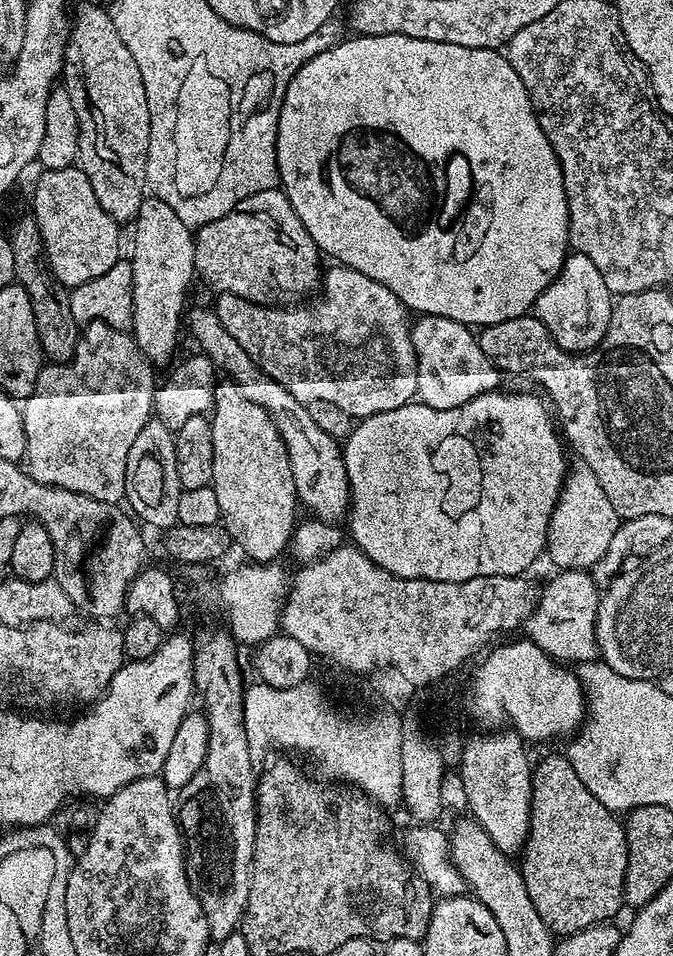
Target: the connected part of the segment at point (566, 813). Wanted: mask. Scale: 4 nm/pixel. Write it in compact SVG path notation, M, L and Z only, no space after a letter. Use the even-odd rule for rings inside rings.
M567 755L544 756L535 761L532 770L532 805L530 826L524 847L518 856L518 867L526 882L526 894L538 910L538 918L546 922L553 934L561 937L581 932L595 924L615 921L620 908L625 907L624 883L626 882L626 834L617 813L611 812L586 786L568 761Z

